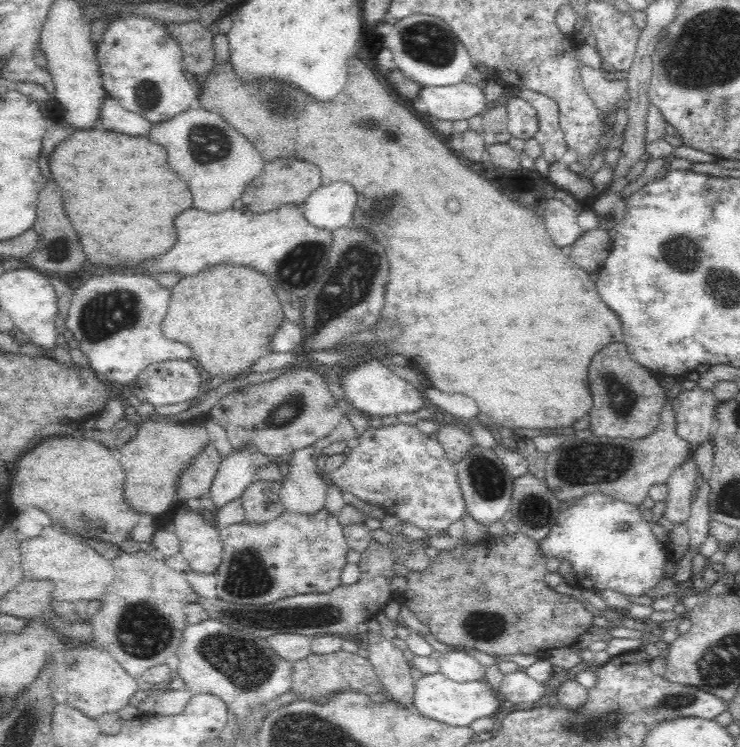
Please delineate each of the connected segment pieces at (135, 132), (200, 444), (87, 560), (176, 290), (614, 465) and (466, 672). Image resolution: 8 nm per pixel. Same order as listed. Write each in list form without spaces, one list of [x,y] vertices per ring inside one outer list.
[[[110,97],[102,99],[99,127],[128,136],[146,137],[153,125],[138,113],[120,106],[116,99]]]
[[[123,402],[125,407],[124,415],[132,424],[136,424],[138,434],[130,441],[120,442],[119,449],[116,452],[119,463],[123,466],[125,472],[124,494],[128,505],[134,508],[139,514],[150,514],[156,517],[170,509],[172,504],[177,501],[176,488],[178,488],[178,476],[180,472],[190,464],[192,458],[196,458],[202,450],[206,449],[212,442],[204,424],[182,424],[178,426],[175,422],[168,422],[155,418],[141,418],[136,412],[136,403]]]
[[[55,526],[46,527],[40,536],[20,542],[23,578],[51,580],[55,584],[52,600],[78,602],[101,598],[115,577],[115,568],[111,560],[97,553],[93,543],[86,544],[58,530]]]
[[[218,264],[203,268],[194,276],[182,277],[172,288],[166,316],[161,322],[162,334],[191,348],[192,361],[212,377],[243,377],[253,364],[271,352],[271,340],[285,316],[272,281],[251,266]]]
[[[670,404],[665,406],[656,431],[642,439],[610,439],[606,436],[588,436],[584,440],[571,439],[547,454],[545,484],[558,501],[578,499],[590,493],[602,493],[638,506],[649,496],[654,484],[665,483],[672,471],[692,457],[692,445],[676,435],[675,414]]]
[[[452,650],[440,654],[437,659],[440,668],[438,671],[456,682],[482,680],[486,674],[486,667],[467,652]]]

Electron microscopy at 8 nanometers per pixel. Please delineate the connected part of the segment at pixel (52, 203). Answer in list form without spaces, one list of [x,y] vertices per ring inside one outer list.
[[[50,179],[50,182],[44,184],[46,188],[40,192],[38,198],[38,210],[36,210],[36,220],[31,226],[34,232],[37,232],[39,241],[31,252],[29,258],[32,258],[32,264],[36,266],[36,270],[41,271],[45,275],[60,276],[78,270],[82,264],[87,261],[86,253],[80,247],[80,239],[78,233],[70,226],[68,216],[64,214],[62,208],[62,190],[58,188],[58,183]]]

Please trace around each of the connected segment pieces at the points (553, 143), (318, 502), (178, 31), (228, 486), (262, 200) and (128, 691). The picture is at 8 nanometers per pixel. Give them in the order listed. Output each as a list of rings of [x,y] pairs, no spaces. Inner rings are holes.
[[[524,88],[519,97],[534,107],[538,117],[538,130],[533,136],[542,147],[542,156],[550,164],[561,160],[567,152],[564,133],[559,127],[558,105],[549,96]]]
[[[314,446],[296,450],[287,463],[289,471],[280,489],[285,510],[297,514],[316,514],[325,509],[327,484],[316,465],[316,458],[323,454]]]
[[[203,22],[161,24],[182,47],[185,70],[193,75],[208,74],[215,64],[213,34]]]
[[[249,448],[238,450],[224,457],[207,495],[215,505],[211,514],[222,510],[232,500],[241,499],[241,494],[255,480],[254,476],[258,468],[264,468],[275,461],[279,463],[277,458],[262,455]]]
[[[276,158],[266,163],[264,169],[246,186],[241,200],[244,207],[253,212],[268,212],[284,204],[300,205],[311,192],[321,185],[321,172],[318,166],[304,162],[299,158]]]
[[[99,646],[84,649],[66,649],[54,655],[50,674],[50,690],[58,704],[77,708],[90,718],[97,719],[106,712],[117,712],[129,704],[129,699],[139,690],[140,681],[132,678],[118,661]]]

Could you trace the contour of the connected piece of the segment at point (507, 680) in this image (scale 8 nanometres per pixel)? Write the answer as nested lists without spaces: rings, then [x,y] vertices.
[[[521,668],[503,676],[499,691],[503,700],[509,700],[514,704],[524,704],[524,706],[534,704],[549,692],[548,684],[536,682]]]

